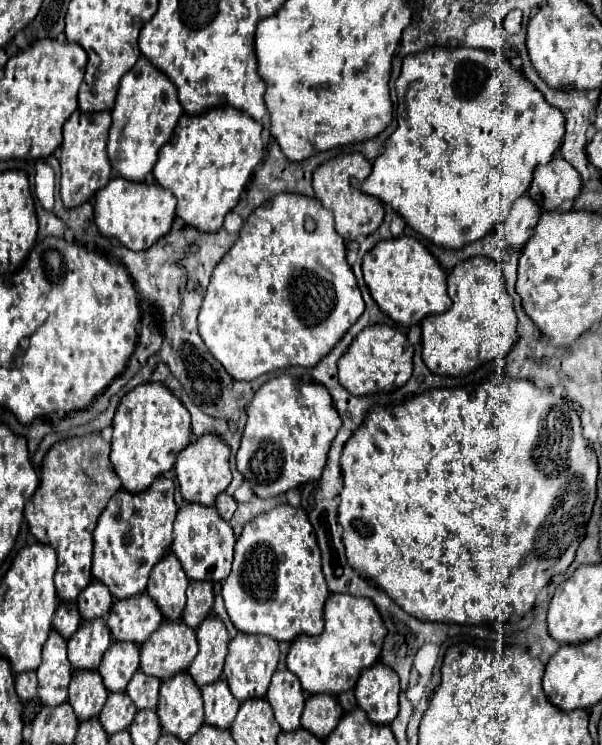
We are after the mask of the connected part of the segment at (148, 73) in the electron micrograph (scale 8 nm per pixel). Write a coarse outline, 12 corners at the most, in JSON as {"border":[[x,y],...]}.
{"border":[[142,56],[120,80],[106,146],[142,182],[182,112]]}

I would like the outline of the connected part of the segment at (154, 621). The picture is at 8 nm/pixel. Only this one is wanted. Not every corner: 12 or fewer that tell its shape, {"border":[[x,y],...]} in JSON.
{"border":[[146,594],[114,600],[114,640],[142,644],[162,622]]}

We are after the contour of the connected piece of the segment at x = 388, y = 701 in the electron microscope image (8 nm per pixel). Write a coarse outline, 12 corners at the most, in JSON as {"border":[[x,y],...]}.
{"border":[[376,662],[354,688],[376,724],[398,714],[398,674]]}

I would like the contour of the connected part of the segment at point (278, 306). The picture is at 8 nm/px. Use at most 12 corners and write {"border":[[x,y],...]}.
{"border":[[320,200],[258,206],[200,336],[236,380],[316,366],[364,312]]}

